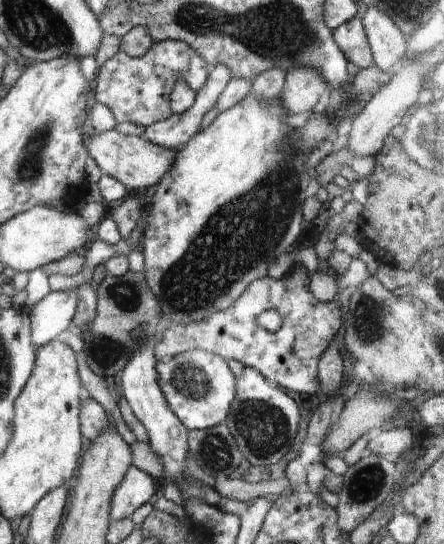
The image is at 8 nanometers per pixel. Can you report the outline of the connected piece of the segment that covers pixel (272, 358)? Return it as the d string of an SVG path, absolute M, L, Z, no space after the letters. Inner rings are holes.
M300 264L299 268L291 268L291 271L280 280L273 280L269 276L253 282L247 286L247 290L223 312L215 312L213 316L201 320L201 322L189 322L189 324L175 324L169 320L161 319L155 326L154 356L156 361L165 358L175 358L177 354L185 354L189 350L205 350L211 354L217 354L225 361L237 360L245 367L257 370L261 376L269 382L273 382L281 388L299 392L299 394L315 394L319 388L318 363L321 354L325 352L329 344L338 342L342 334L343 313L340 310L339 301L321 303L313 298L310 290L310 278L308 270ZM268 310L276 310L283 319L283 324L277 332L268 332L265 328L257 326L257 316Z

